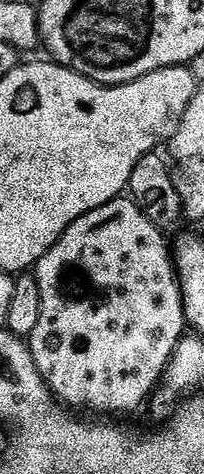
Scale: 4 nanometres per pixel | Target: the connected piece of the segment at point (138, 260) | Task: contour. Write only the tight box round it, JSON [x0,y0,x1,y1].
[28,198,187,418]

